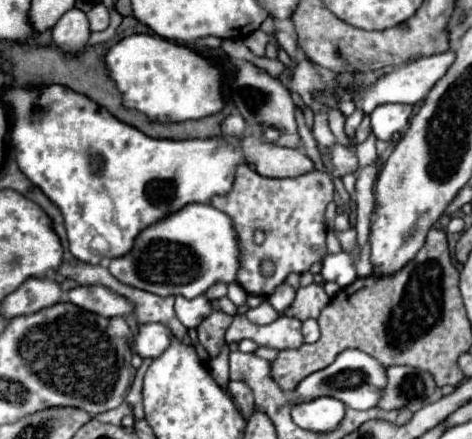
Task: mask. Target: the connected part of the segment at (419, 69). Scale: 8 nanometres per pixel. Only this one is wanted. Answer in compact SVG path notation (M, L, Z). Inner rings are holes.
M452 49L444 51L444 53L436 53L436 55L428 55L428 57L420 57L412 63L394 67L390 71L386 71L384 75L380 75L372 85L366 87L364 95L362 95L362 111L366 115L370 115L378 105L384 103L406 103L406 105L416 105L418 101L422 101L428 91L436 85L436 81L440 81L440 77L444 77L444 73L450 69L450 65L454 63L456 55Z

